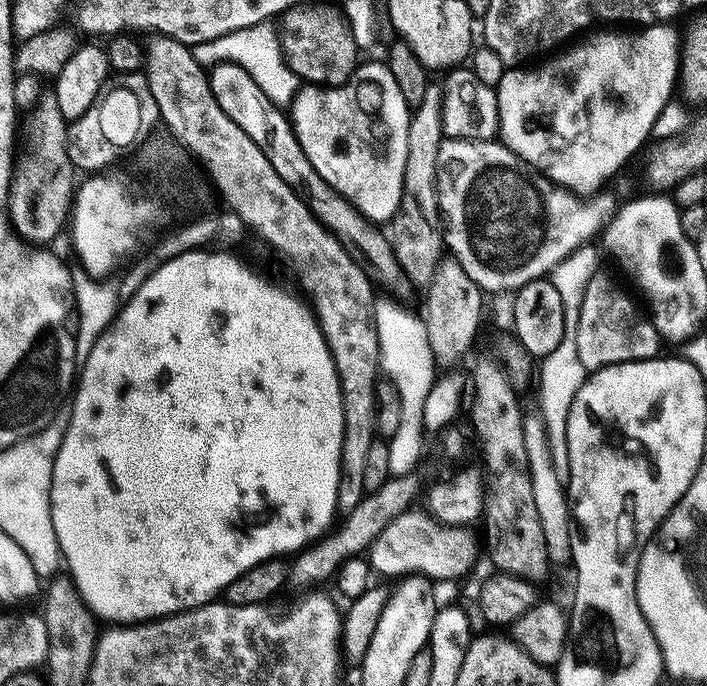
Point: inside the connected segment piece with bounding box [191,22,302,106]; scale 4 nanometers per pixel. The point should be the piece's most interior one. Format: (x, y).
(257, 49)

